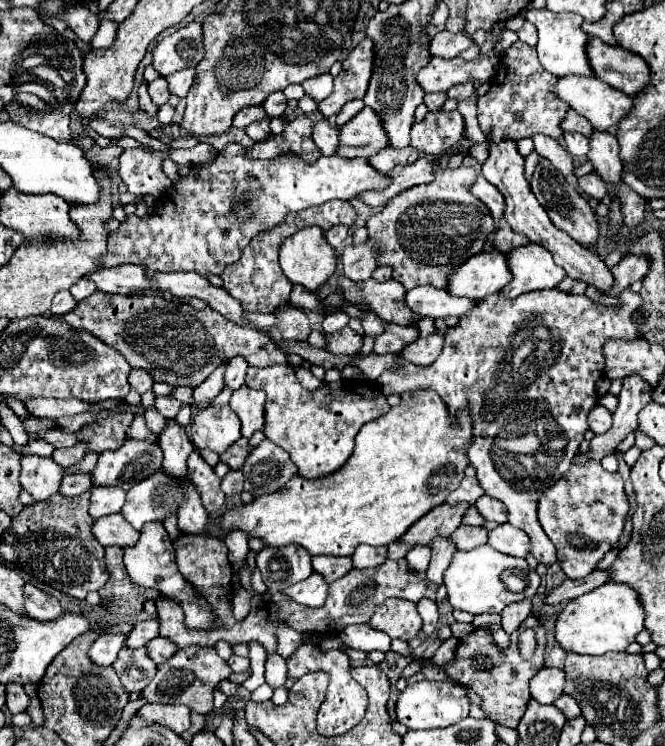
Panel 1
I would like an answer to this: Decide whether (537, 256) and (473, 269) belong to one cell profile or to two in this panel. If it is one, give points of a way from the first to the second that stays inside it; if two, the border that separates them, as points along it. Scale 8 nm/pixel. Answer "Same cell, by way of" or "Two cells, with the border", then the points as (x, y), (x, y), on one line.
Two cells, with the border (501, 292), (503, 287), (513, 278), (509, 271), (506, 254)

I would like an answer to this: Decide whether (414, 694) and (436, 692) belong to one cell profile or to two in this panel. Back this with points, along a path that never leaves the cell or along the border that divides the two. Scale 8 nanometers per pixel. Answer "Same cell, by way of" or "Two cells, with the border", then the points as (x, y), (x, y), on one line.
Same cell, by way of (425, 694)

